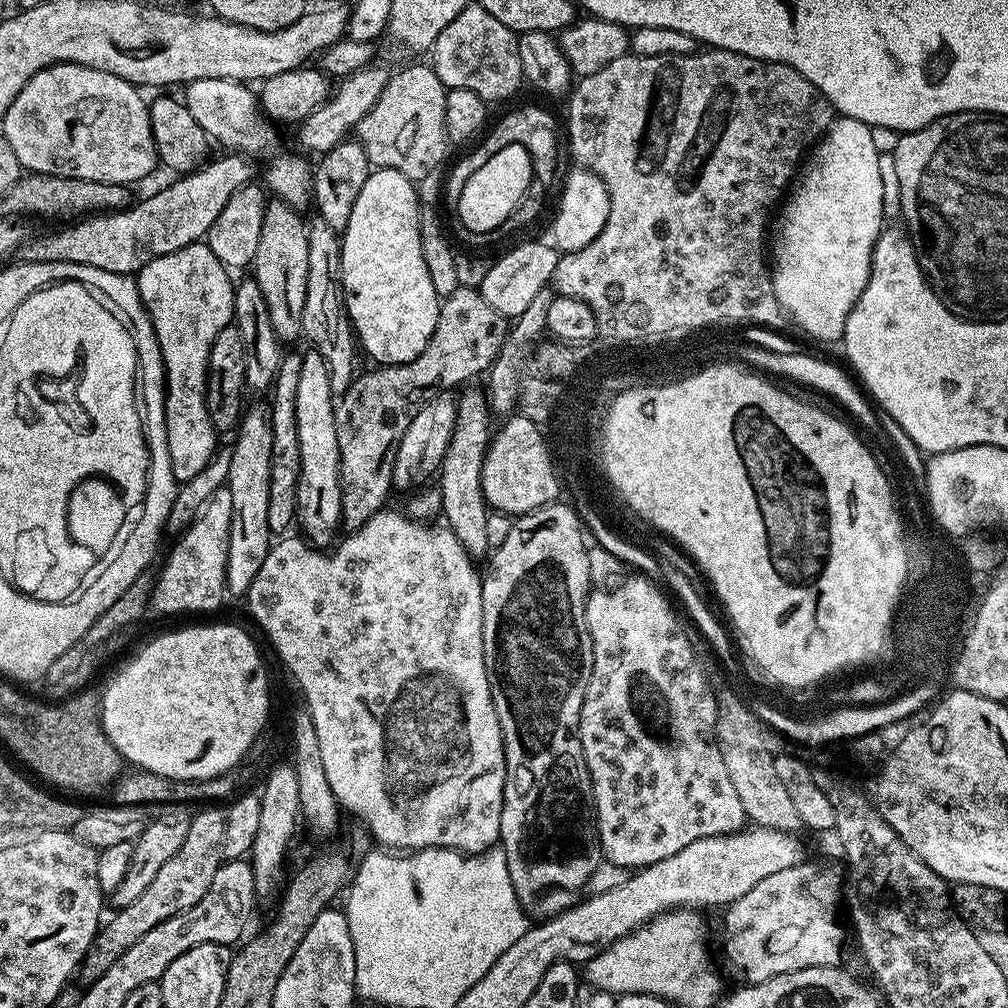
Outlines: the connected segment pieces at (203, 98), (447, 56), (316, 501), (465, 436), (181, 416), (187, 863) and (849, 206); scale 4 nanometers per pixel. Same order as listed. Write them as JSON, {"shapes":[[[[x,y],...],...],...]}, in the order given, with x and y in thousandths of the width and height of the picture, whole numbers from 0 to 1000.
{"shapes":[[[[202,77],[194,78],[192,81],[184,84],[184,93],[181,93],[183,103],[186,105],[188,113],[195,118],[196,123],[200,125],[201,129],[213,142],[214,140],[221,143],[221,148],[225,150],[245,154],[254,157],[256,153],[262,153],[273,147],[276,141],[276,133],[273,129],[275,127],[273,122],[262,114],[258,104],[257,98],[253,90],[247,88],[247,84],[239,80],[220,78],[220,77]]],[[[475,2],[463,4],[458,14],[454,14],[438,34],[435,34],[427,49],[428,56],[427,65],[441,88],[470,89],[470,93],[482,101],[504,99],[515,89],[516,83],[521,82],[513,33],[508,32],[506,26],[498,26],[490,14],[478,10]]],[[[313,347],[303,348],[300,352],[300,368],[296,370],[292,408],[296,410],[296,447],[300,449],[293,519],[296,524],[298,520],[297,527],[305,539],[321,546],[334,535],[333,527],[338,527],[339,524],[339,490],[333,401],[327,383],[327,367],[323,367],[319,351]]],[[[461,384],[452,398],[452,422],[446,442],[437,459],[435,487],[439,519],[469,554],[477,554],[480,551],[483,553],[486,548],[482,538],[482,514],[486,505],[480,498],[478,486],[478,462],[486,437],[486,406],[481,386],[468,384]]],[[[204,240],[173,248],[173,252],[161,252],[161,256],[153,256],[153,260],[135,274],[135,283],[151,316],[165,367],[165,438],[169,442],[169,462],[173,462],[176,478],[193,474],[204,463],[204,458],[208,458],[216,443],[216,430],[208,419],[208,407],[204,403],[204,383],[208,343],[212,343],[212,335],[216,335],[217,329],[232,317],[234,287],[232,278],[226,274],[229,274],[227,267],[212,256],[212,248],[208,248]]],[[[217,801],[203,802],[206,802],[203,806],[195,805],[191,809],[185,835],[181,835],[177,847],[173,847],[169,855],[161,858],[161,863],[157,863],[153,875],[149,875],[149,879],[135,894],[129,895],[129,899],[118,902],[114,906],[116,909],[108,917],[106,914],[96,925],[81,957],[82,963],[88,964],[88,969],[94,970],[109,962],[109,958],[117,954],[117,950],[121,950],[121,946],[125,946],[125,942],[129,942],[129,938],[133,938],[133,935],[137,935],[137,931],[145,927],[145,923],[153,923],[153,919],[173,911],[178,905],[188,903],[188,899],[196,896],[200,887],[208,883],[208,875],[212,875],[212,867],[222,853],[224,813],[223,807],[214,803]]],[[[842,115],[826,118],[824,127],[809,144],[806,153],[802,168],[801,163],[797,168],[798,176],[797,171],[793,176],[794,184],[793,179],[789,184],[790,191],[777,199],[772,210],[774,227],[768,230],[770,251],[764,254],[766,283],[775,306],[800,332],[810,337],[832,338],[837,332],[839,315],[849,306],[851,296],[865,274],[865,249],[879,222],[879,193],[873,169],[875,153],[867,149],[865,128]]]]}

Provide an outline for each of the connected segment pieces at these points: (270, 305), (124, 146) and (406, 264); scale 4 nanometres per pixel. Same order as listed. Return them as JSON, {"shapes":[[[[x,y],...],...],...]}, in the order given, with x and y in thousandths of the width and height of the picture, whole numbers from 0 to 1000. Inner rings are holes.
{"shapes":[[[[270,196],[262,203],[260,232],[256,232],[256,248],[248,263],[260,296],[264,296],[264,308],[268,308],[268,321],[279,339],[298,337],[300,333],[300,304],[304,302],[304,272],[308,260],[306,222],[293,206],[282,198]]],[[[51,63],[49,67],[43,67],[41,71],[34,73],[30,77],[30,81],[26,81],[26,85],[22,85],[22,89],[16,94],[16,99],[10,101],[10,107],[6,109],[6,113],[2,117],[2,123],[4,123],[2,134],[6,137],[6,141],[10,141],[10,149],[14,149],[21,168],[27,169],[29,172],[37,175],[61,175],[62,177],[77,177],[85,181],[109,181],[110,183],[134,185],[138,179],[145,178],[154,167],[157,167],[153,133],[149,129],[147,103],[139,94],[141,91],[136,84],[125,81],[113,73],[105,73],[101,69],[93,69],[89,65],[80,63]]],[[[374,167],[366,170],[363,185],[355,191],[355,200],[347,208],[347,220],[341,225],[337,239],[337,285],[341,292],[341,307],[349,319],[349,328],[356,344],[373,357],[374,362],[411,359],[435,323],[438,296],[432,290],[427,271],[420,259],[416,234],[416,216],[419,200],[413,195],[414,184],[395,169]]]]}

